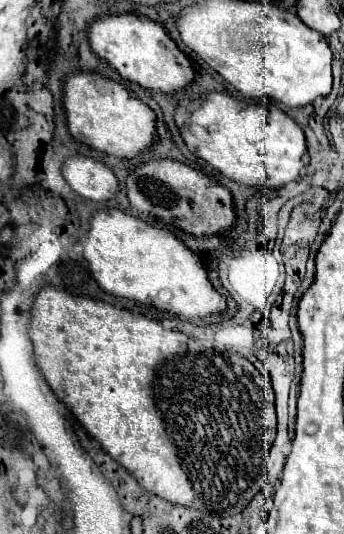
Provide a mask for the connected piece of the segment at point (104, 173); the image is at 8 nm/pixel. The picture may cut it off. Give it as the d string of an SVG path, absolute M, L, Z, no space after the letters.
M82 155L66 159L62 175L78 195L96 203L114 199L120 189L116 175L104 163Z

